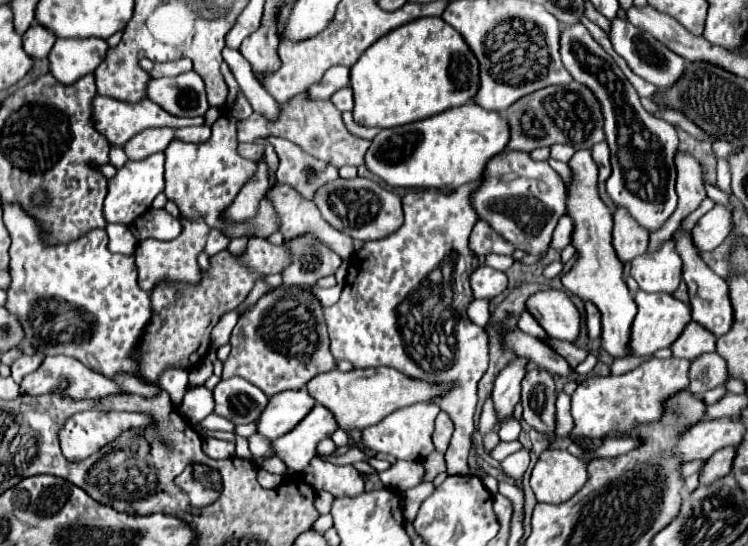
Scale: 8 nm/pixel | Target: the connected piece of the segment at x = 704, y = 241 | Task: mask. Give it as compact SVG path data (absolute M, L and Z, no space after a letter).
M716 205L712 211L708 211L692 229L692 241L698 253L714 251L728 237L730 221L732 213L722 205Z

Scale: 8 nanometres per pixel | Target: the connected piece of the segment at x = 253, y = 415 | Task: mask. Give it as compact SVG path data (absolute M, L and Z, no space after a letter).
M232 377L216 385L214 401L216 401L214 413L230 419L234 425L240 425L258 421L258 415L262 415L268 397L242 377Z

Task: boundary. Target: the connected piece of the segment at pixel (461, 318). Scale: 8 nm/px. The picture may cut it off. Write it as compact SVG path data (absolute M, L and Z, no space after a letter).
M480 179L476 183L468 183L464 187L458 187L450 193L442 193L442 191L436 191L436 189L418 189L418 191L410 191L402 197L402 205L404 205L404 225L394 231L390 237L382 239L382 241L366 241L362 245L360 251L356 251L352 257L350 257L350 269L348 269L348 275L346 275L346 285L342 289L342 295L338 299L338 303L334 303L332 307L324 309L324 317L326 317L326 325L328 325L328 335L330 335L330 351L336 359L346 359L350 361L354 367L360 367L360 369L368 369L368 367L380 367L380 365L388 365L388 367L394 367L394 369L400 369L402 373L414 377L414 379L426 379L426 381L432 381L432 383L456 383L456 387L440 401L434 401L438 403L438 407L442 411L446 411L454 425L456 425L456 431L452 435L452 441L450 441L450 447L446 451L446 463L448 463L448 475L464 475L468 473L468 451L470 451L470 439L472 439L472 433L476 429L474 425L474 415L476 415L476 403L478 403L478 395L476 395L476 385L478 381L482 379L482 375L486 373L488 369L488 335L486 335L486 329L484 327L478 327L474 323L470 323L468 315L466 315L466 307L470 305L470 301L474 299L472 295L472 289L470 289L470 273L474 273L474 269L478 267L478 257L470 251L468 247L468 237L470 237L470 231L474 227L474 223L478 221L478 213L476 209L472 209L472 203L470 203L470 197L472 193L478 189L480 185Z

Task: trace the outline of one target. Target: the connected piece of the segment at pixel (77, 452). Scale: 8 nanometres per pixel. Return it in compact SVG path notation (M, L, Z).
M84 411L84 413L76 413L70 419L66 419L66 423L62 425L62 429L58 431L60 437L60 445L62 445L62 453L66 459L70 461L82 461L90 455L94 455L98 449L106 447L106 439L110 439L110 443L124 431L130 429L138 429L144 431L150 425L154 425L154 421L146 415L146 413L118 413L118 411Z

